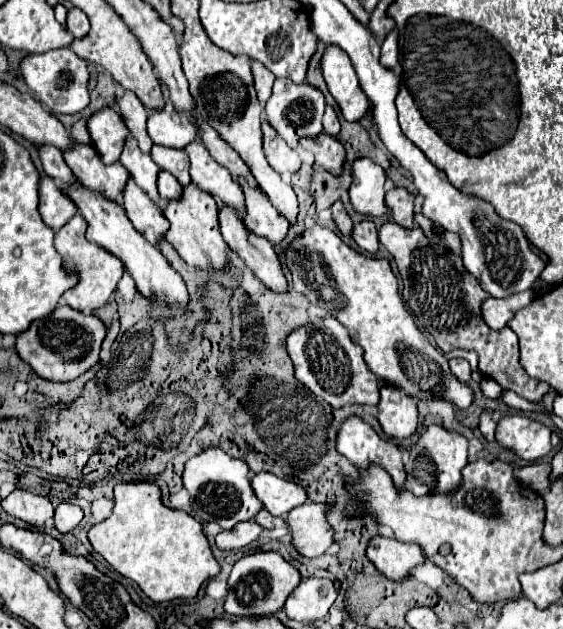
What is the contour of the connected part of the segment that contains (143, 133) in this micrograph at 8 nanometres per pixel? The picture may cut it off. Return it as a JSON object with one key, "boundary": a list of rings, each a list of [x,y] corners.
{"boundary":[[[125,92],[125,96],[117,100],[117,106],[119,106],[119,114],[123,116],[131,136],[135,136],[135,140],[139,142],[141,152],[149,154],[153,142],[149,140],[149,134],[147,134],[147,128],[145,128],[145,120],[149,116],[147,108],[139,102],[137,96],[133,96],[133,92]]]}

